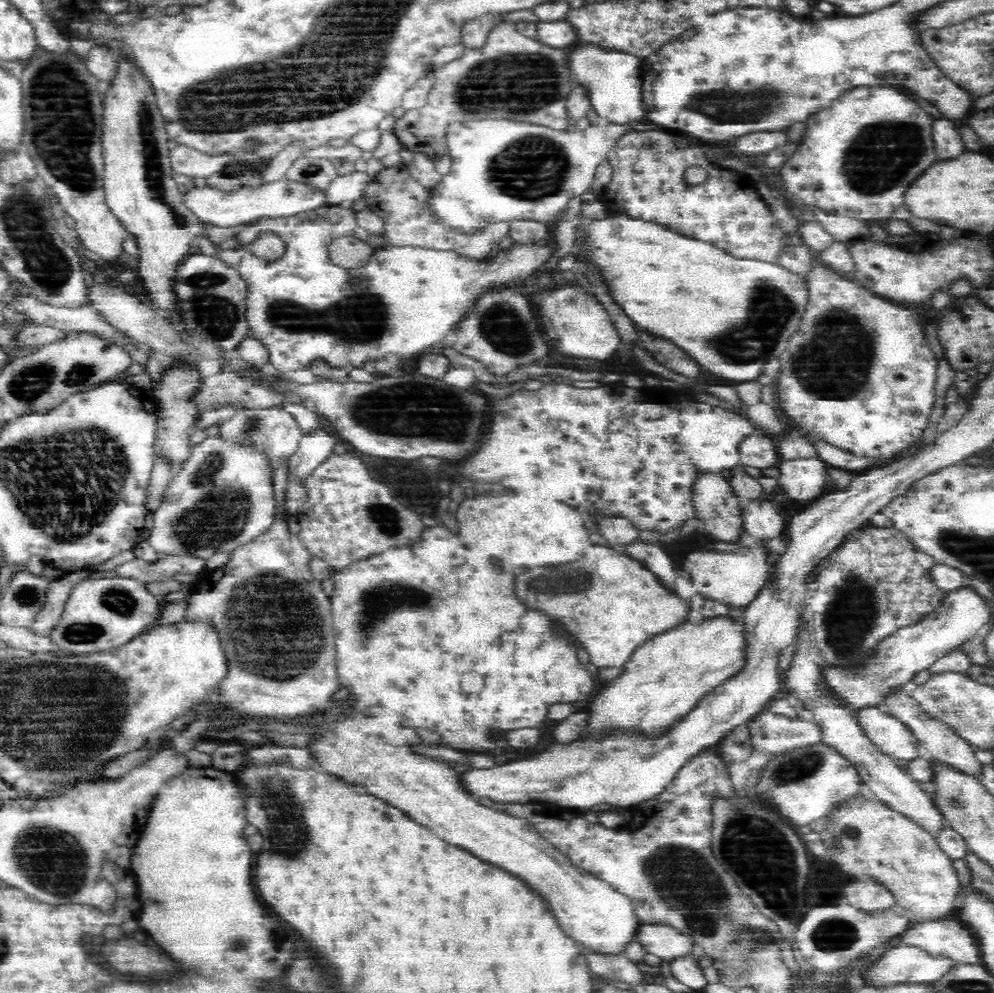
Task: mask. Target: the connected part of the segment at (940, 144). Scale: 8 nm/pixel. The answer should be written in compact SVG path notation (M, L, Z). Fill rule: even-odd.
M938 119L934 122L933 139L940 160L954 160L967 151L959 131L951 119Z

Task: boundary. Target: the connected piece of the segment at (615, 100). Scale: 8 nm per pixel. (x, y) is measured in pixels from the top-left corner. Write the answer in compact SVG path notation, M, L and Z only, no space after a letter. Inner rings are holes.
M579 46L570 53L574 83L590 89L591 106L602 123L626 124L645 118L641 100L640 59L619 52L602 52L593 46Z

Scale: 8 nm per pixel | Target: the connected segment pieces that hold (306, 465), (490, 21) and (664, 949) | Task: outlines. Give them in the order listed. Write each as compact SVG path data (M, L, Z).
M314 428L304 432L300 439L298 448L288 457L288 474L296 473L296 477L307 475L315 469L334 450L334 444L338 438L324 430L324 428Z
M482 13L465 20L460 26L460 44L468 50L480 50L490 40L491 35L503 25L508 25L506 13Z
M640 924L636 938L646 953L672 961L682 956L690 956L694 950L694 939L682 934L667 924Z

